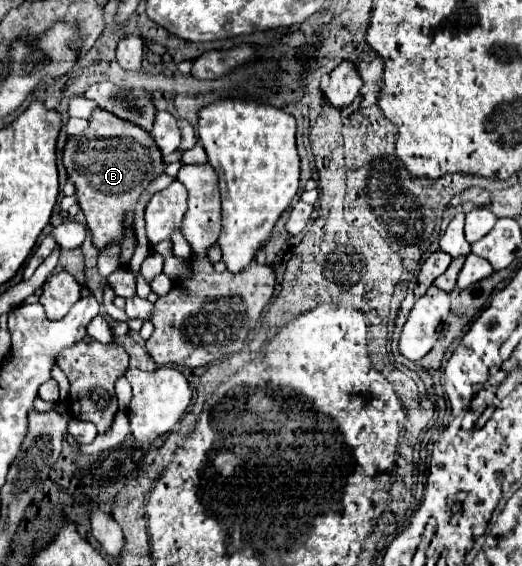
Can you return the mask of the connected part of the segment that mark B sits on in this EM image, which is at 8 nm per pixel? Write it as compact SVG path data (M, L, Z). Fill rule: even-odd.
M94 109L90 119L88 119L88 129L80 135L74 135L68 139L68 143L64 145L62 151L62 163L66 167L66 173L70 177L70 181L76 187L76 199L78 205L86 217L86 225L92 233L92 241L96 249L104 249L106 245L110 245L114 239L122 239L122 263L128 263L136 243L132 239L134 235L134 205L138 201L138 197L142 195L142 189L146 189L146 185L164 173L164 163L162 163L162 153L156 147L154 139L144 131L138 129L136 125L130 125L118 117L114 117L112 113L106 113L104 109Z

